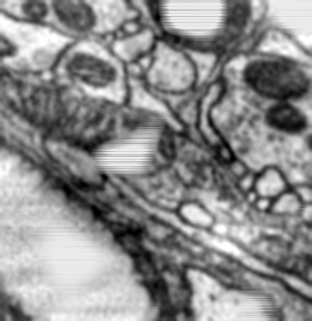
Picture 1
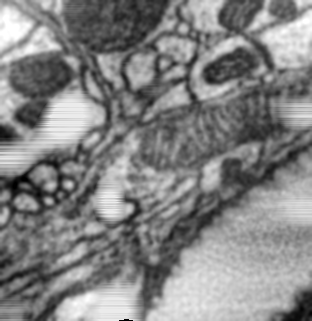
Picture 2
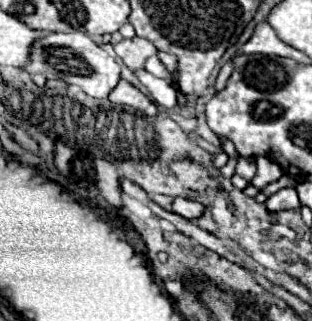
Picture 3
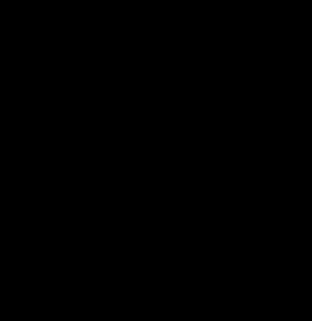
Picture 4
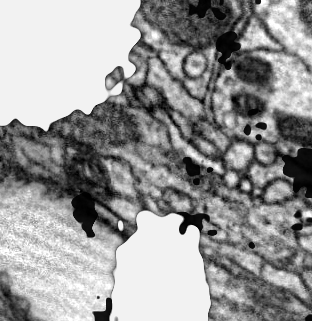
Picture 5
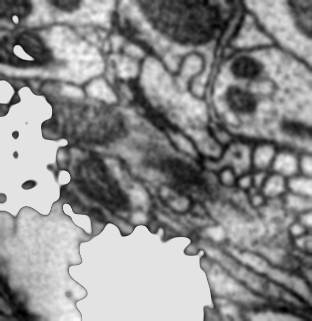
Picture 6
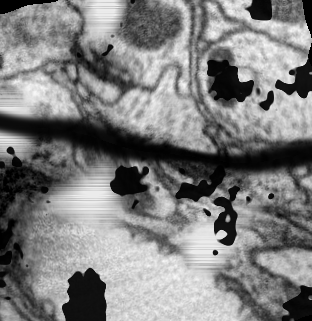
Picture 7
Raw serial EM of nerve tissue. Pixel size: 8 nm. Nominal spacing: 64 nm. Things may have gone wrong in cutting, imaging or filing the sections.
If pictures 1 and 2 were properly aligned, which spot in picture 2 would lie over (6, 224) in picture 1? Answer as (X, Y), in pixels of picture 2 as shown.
(305, 224)

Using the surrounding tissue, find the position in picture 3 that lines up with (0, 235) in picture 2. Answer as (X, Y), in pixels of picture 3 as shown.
(311, 235)

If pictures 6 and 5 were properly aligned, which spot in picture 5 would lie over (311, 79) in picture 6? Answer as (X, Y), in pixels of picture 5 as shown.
(311, 79)

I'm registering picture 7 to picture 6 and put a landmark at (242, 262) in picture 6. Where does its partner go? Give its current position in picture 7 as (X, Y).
(261, 216)

